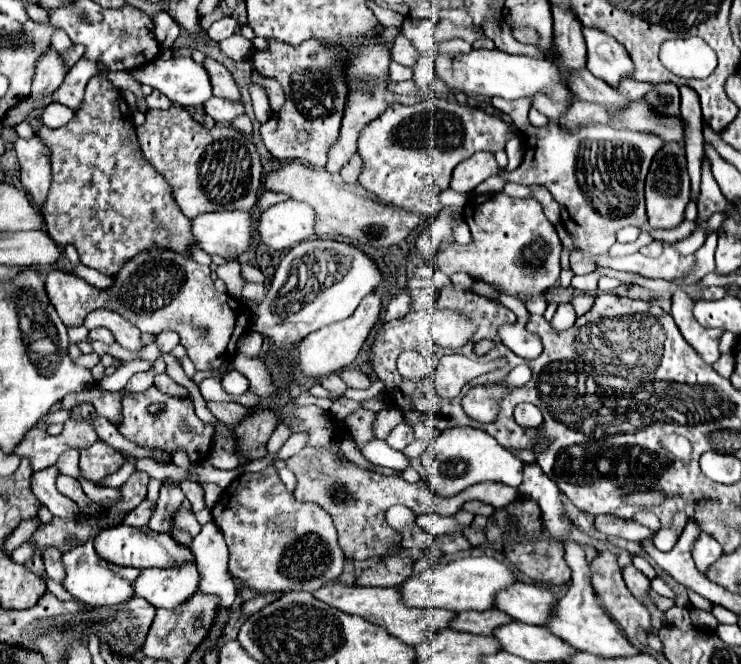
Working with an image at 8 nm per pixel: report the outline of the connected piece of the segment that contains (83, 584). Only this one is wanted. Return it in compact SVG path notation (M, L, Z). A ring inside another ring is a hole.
M96 531L82 546L76 546L76 548L62 554L62 564L64 564L64 570L66 570L66 578L64 578L62 586L76 600L90 604L90 606L124 604L124 600L134 596L132 580L136 580L140 570L128 568L128 566L118 566L118 564L112 564L112 562L104 562L104 558L100 558L94 550L94 538L98 533L99 531Z

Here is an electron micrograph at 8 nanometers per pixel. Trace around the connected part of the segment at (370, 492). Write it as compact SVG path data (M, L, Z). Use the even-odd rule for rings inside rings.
M304 448L292 458L286 460L288 468L296 474L298 484L296 484L296 498L302 502L312 502L318 504L322 510L326 510L334 526L338 530L338 544L344 550L344 554L352 560L366 560L374 556L386 556L386 550L392 542L400 542L400 534L392 530L384 518L386 510L394 504L404 504L408 506L414 514L426 514L426 512L436 512L442 516L454 516L462 506L470 500L482 500L494 508L504 508L510 502L516 500L518 492L502 482L480 482L474 484L460 494L452 498L440 498L434 496L428 488L426 482L416 482L408 484L404 478L394 476L388 478L378 472L368 472L358 468L356 464L336 464L328 452L320 452L314 448Z

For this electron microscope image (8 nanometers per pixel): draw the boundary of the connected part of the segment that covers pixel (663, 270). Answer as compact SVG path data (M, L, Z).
M664 248L662 256L658 258L644 258L642 254L634 254L628 258L626 270L638 272L646 278L662 278L662 280L674 280L688 276L694 266L694 256L678 256L674 248Z

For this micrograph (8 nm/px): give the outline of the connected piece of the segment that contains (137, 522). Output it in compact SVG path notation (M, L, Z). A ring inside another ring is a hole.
M142 500L142 504L138 508L134 508L122 522L126 526L134 526L134 528L146 528L150 518L152 518L152 508L154 508L154 502L152 500Z

